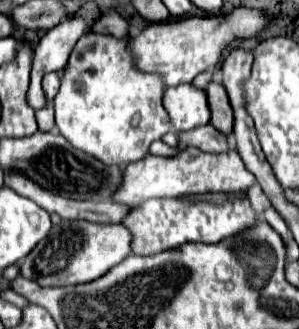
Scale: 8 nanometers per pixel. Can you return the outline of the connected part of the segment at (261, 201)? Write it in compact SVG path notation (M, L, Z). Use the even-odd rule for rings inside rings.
M256 183L256 185L252 185L248 191L246 191L246 195L248 195L248 199L250 199L250 203L252 203L252 209L256 209L256 213L264 213L264 209L268 209L268 207L272 207L270 205L270 201L268 201L268 197L264 195L264 191L260 189L260 185Z

